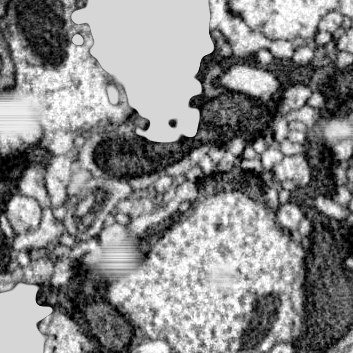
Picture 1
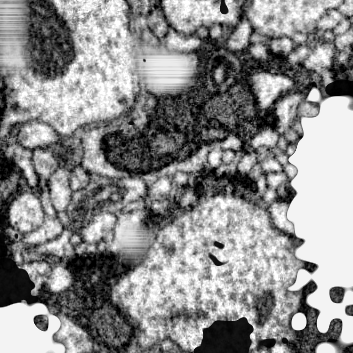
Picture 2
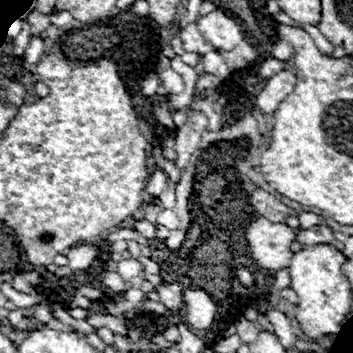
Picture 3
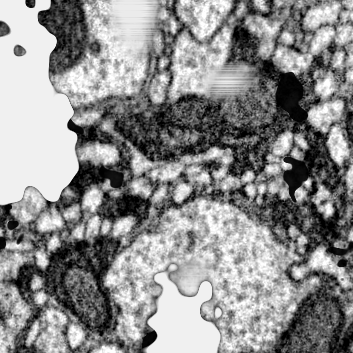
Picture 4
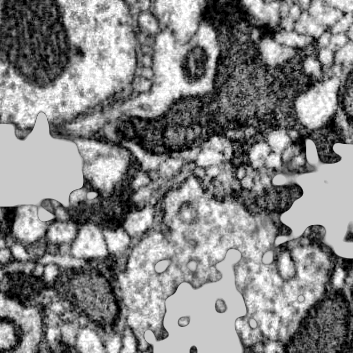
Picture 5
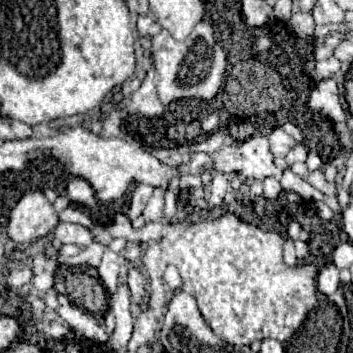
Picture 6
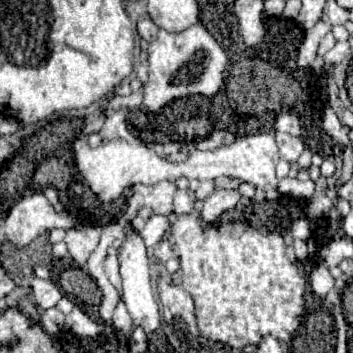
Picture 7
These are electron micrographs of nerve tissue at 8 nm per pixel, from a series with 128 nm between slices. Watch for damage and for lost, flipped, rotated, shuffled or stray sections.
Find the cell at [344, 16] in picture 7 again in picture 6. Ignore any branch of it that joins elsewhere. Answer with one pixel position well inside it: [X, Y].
[325, 12]

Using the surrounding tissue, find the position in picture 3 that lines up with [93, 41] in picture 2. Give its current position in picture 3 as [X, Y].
[336, 173]

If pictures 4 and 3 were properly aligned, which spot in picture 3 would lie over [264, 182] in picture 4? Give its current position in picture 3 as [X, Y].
[135, 254]

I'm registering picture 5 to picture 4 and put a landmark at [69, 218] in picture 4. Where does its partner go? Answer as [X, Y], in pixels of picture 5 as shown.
[74, 229]

